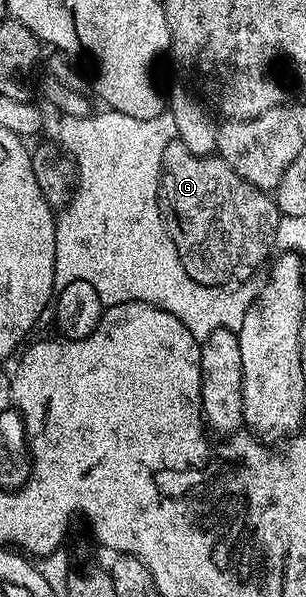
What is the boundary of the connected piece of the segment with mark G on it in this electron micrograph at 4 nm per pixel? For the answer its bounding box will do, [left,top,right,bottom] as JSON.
[159,143,279,289]

